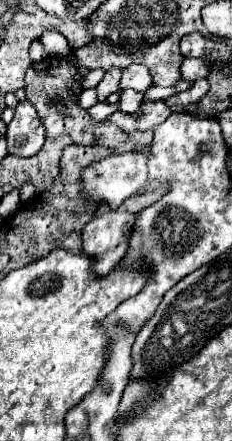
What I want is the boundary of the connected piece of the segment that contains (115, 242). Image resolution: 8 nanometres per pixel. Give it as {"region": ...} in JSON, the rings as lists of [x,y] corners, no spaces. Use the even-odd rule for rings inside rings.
{"region":[[[153,191],[153,193],[145,193],[145,195],[133,195],[129,197],[117,211],[111,211],[107,205],[99,205],[95,209],[93,219],[83,227],[83,253],[87,253],[91,259],[95,259],[95,269],[93,273],[97,277],[105,277],[125,255],[127,245],[129,245],[129,237],[131,237],[131,229],[135,223],[135,213],[139,213],[143,207],[155,203],[157,199],[161,199],[163,191]]]}

